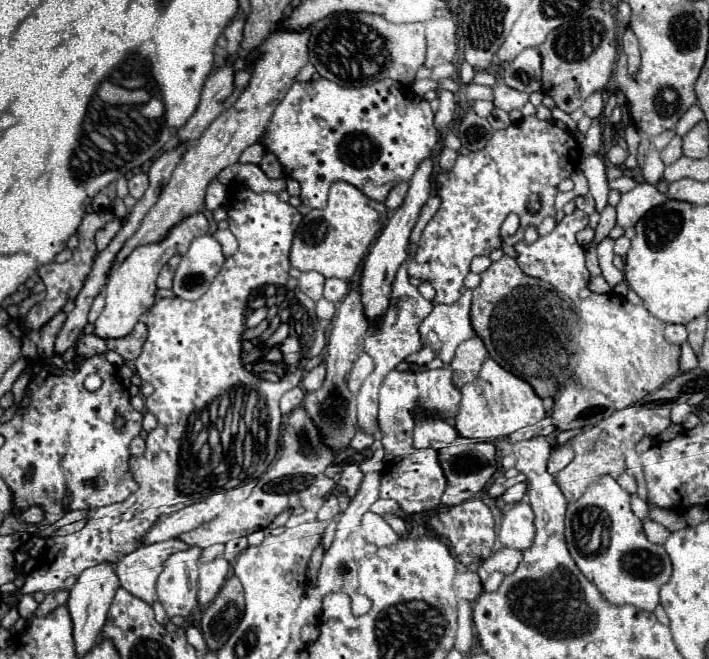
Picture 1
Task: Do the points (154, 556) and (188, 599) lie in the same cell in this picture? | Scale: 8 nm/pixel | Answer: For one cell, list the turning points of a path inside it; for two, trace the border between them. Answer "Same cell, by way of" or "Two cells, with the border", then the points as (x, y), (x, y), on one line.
Two cells, with the border (158, 601), (156, 590), (157, 579), (160, 575), (160, 572), (162, 572), (164, 562), (174, 552), (179, 552), (181, 549), (188, 549), (189, 545)

